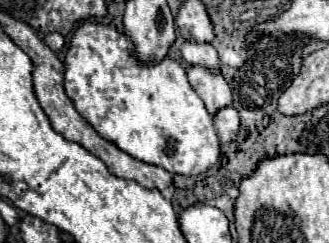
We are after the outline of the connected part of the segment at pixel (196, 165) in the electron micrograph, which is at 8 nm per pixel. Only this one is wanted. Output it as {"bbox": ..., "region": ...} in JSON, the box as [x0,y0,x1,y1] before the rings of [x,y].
{"bbox":[65,22,219,176],"region":[[[97,22],[81,24],[65,56],[65,92],[77,112],[109,142],[119,146],[135,160],[159,166],[171,174],[199,176],[219,160],[219,138],[213,128],[213,118],[207,114],[203,100],[191,88],[185,70],[171,58],[155,66],[143,66],[131,56],[133,44],[111,26]]]}

